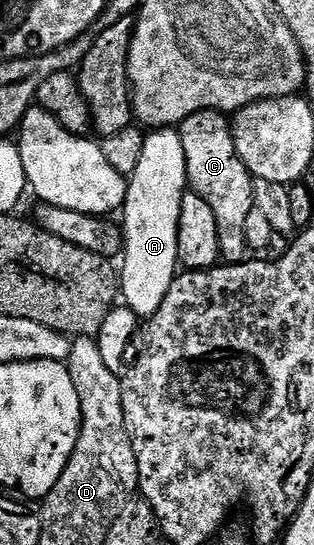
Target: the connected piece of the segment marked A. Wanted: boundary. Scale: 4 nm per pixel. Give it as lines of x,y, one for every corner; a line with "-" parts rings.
176,128
152,130
145,135
141,157
128,183
123,207
125,255
119,267
120,294
122,302
138,317
150,319
160,309
179,271
177,231
188,183
185,149

